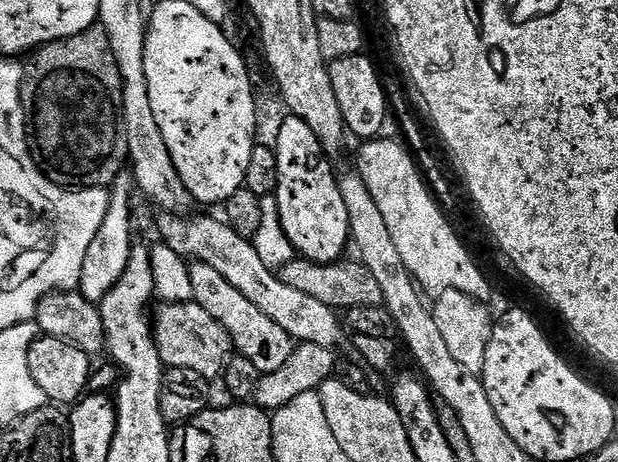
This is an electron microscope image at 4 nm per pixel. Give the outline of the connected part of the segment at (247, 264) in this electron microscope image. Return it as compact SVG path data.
M165 214L163 218L159 238L167 247L174 249L174 253L186 261L205 263L210 265L210 269L222 273L222 277L226 277L226 281L230 281L230 285L234 285L234 289L238 289L238 293L242 293L250 305L258 305L258 309L262 309L270 321L282 325L282 329L286 329L297 344L313 343L333 349L349 346L350 335L341 316L339 319L336 316L339 314L333 308L322 305L322 301L283 283L279 274L258 257L253 244L243 239L223 218L211 219L208 215L198 215L192 219L170 214Z

